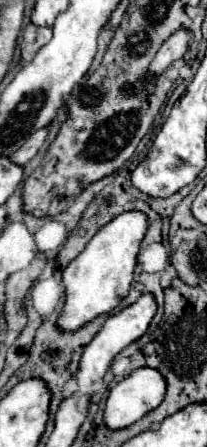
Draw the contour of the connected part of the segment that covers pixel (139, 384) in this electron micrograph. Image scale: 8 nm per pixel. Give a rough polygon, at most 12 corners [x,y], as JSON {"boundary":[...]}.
{"boundary":[[136,369],[110,389],[104,425],[130,427],[166,393],[156,369]]}

